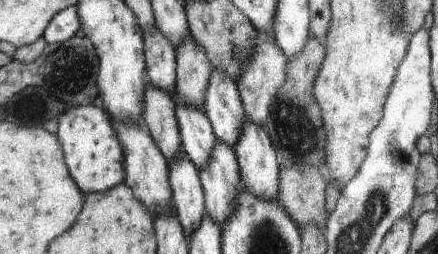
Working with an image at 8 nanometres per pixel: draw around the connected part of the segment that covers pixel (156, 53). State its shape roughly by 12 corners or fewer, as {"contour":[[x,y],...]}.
{"contour":[[158,29],[147,32],[151,83],[171,94],[176,51]]}

